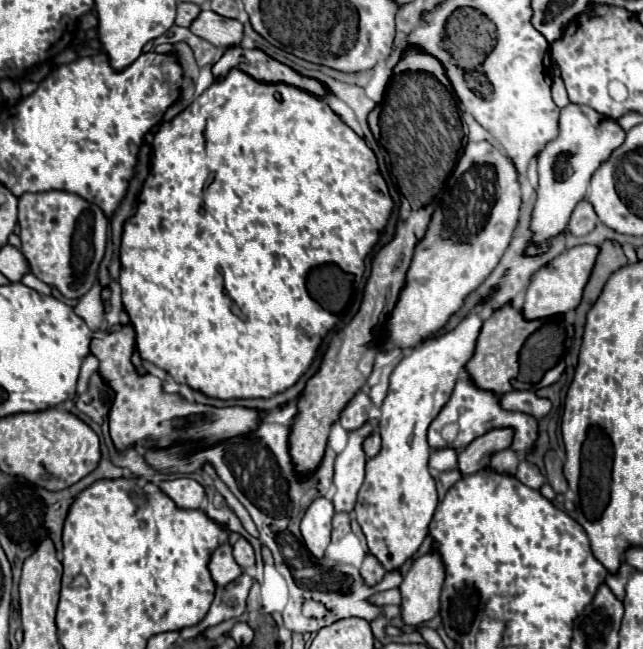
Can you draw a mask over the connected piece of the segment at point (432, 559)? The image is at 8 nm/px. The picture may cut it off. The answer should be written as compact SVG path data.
M429 552L427 556L421 556L413 562L399 586L403 624L421 626L439 612L443 578L445 570L437 552Z

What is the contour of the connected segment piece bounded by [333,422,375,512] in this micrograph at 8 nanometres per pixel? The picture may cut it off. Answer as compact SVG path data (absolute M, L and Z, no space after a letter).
M365 422L359 430L353 430L349 434L347 448L335 460L335 478L333 478L335 512L351 512L355 506L357 492L363 484L365 462L367 462L363 454L363 438L367 438L367 434L373 432L375 426L371 422Z

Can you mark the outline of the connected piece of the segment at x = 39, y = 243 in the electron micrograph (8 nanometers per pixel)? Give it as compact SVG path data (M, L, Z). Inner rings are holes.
M37 192L19 198L21 254L31 272L45 284L57 288L63 298L83 298L97 280L99 264L107 246L109 220L103 210L71 192Z

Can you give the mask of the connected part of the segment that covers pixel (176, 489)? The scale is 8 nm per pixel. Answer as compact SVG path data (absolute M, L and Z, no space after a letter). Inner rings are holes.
M175 478L165 480L159 488L179 506L179 508L199 508L205 498L205 488L193 478Z

